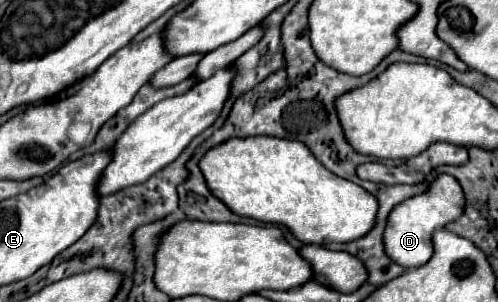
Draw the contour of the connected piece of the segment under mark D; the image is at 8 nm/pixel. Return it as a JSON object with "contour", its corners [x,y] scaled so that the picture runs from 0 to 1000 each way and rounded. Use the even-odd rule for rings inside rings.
{"contour":[[[880,576],[880,589],[859,616],[855,636],[815,656],[779,715],[775,762],[771,762],[771,828],[783,861],[799,868],[807,887],[839,887],[855,874],[867,848],[867,768],[892,755],[900,735],[920,722],[932,695],[932,642],[920,603],[900,576]]]}

